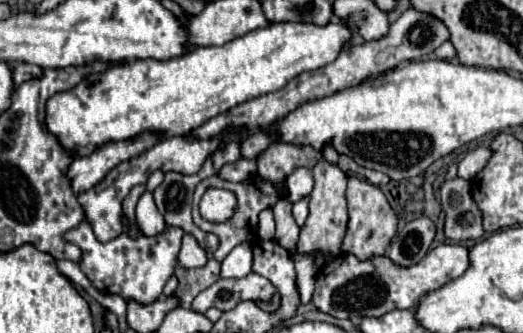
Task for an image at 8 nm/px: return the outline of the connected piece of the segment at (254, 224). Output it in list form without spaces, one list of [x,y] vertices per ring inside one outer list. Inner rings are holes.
[[[212,175],[210,179],[200,181],[198,187],[196,187],[196,193],[194,193],[194,205],[192,205],[192,217],[194,217],[194,223],[196,223],[202,231],[218,235],[218,239],[220,239],[220,247],[216,249],[214,259],[216,259],[218,263],[222,263],[224,257],[226,257],[236,245],[250,243],[250,241],[254,241],[254,239],[258,237],[258,215],[260,215],[264,209],[272,209],[282,197],[286,197],[286,193],[280,191],[280,187],[278,187],[274,181],[262,179],[262,177],[258,177],[258,175],[248,177],[248,179],[240,181],[240,183],[222,181],[222,179],[218,179],[218,175]],[[208,187],[220,187],[220,189],[228,189],[228,191],[236,193],[236,197],[238,197],[238,209],[236,209],[236,213],[234,213],[234,217],[232,217],[230,221],[226,221],[226,223],[210,223],[210,221],[202,219],[202,215],[200,215],[200,211],[198,211],[198,203],[200,203],[200,197],[204,195],[204,191],[206,191]]]

